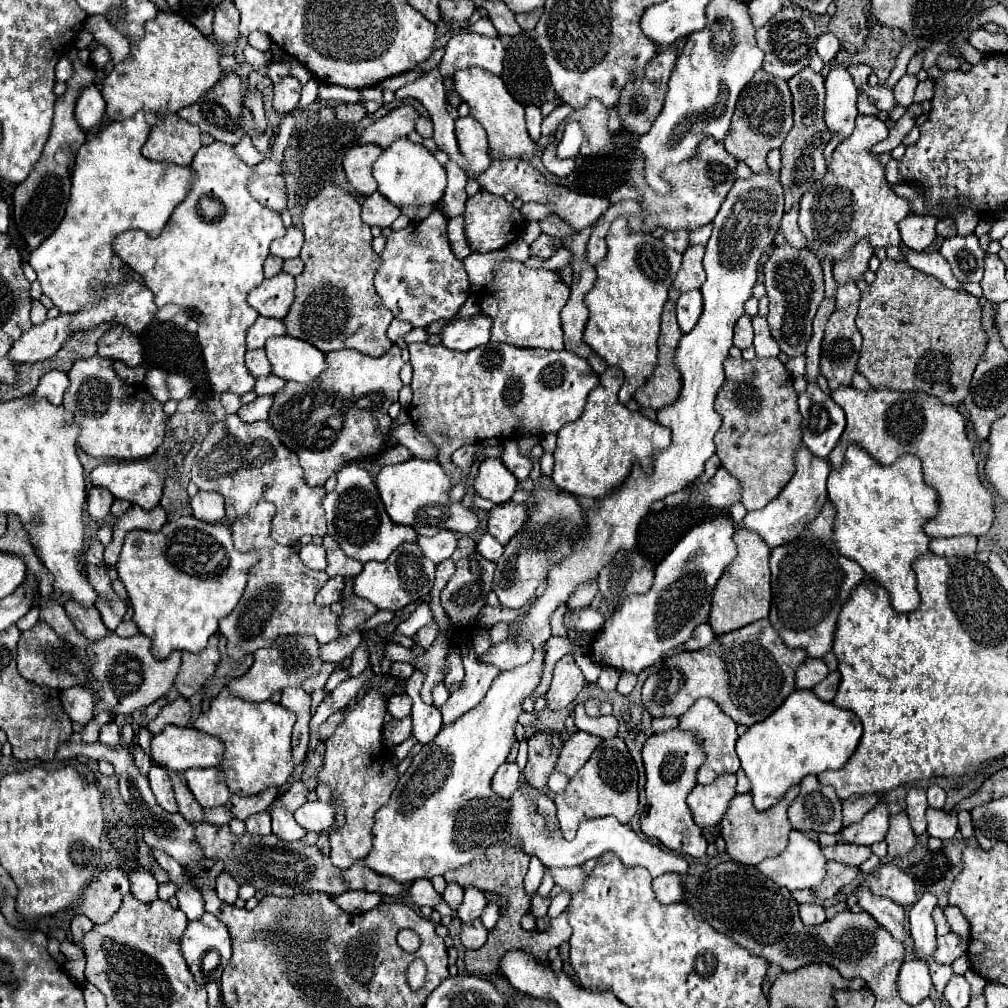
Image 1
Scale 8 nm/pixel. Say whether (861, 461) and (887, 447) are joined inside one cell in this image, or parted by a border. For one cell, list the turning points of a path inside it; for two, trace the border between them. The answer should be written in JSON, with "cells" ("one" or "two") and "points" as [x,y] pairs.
{"cells":"two","points":[[854,443],[860,445],[862,449],[865,449],[881,464],[895,463],[900,455],[905,455],[906,453]]}

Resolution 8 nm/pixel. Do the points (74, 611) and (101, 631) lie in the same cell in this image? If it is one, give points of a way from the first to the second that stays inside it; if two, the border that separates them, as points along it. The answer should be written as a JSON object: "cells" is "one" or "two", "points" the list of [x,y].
{"cells":"one","points":[[87,621]]}

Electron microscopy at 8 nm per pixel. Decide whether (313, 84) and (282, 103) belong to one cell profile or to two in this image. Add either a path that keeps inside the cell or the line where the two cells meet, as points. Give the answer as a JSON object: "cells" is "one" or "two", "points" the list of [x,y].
{"cells":"two","points":[[297,109],[301,97],[301,88],[303,85]]}

